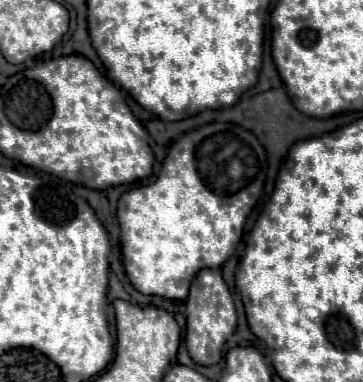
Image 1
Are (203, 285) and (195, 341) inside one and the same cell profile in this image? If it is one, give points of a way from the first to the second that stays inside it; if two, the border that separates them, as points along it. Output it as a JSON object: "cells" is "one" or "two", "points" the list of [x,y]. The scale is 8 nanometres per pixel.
{"cells":"one","points":[[192,336]]}

